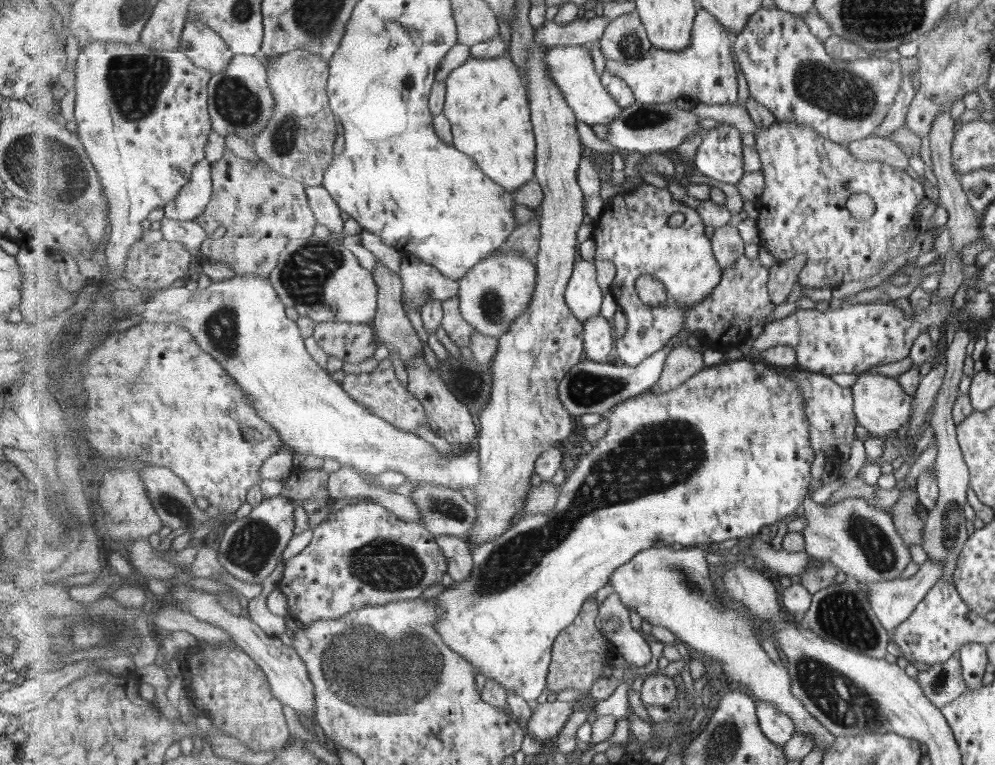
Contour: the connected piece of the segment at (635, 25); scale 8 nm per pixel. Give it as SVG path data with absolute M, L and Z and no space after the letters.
M637 10L609 21L599 43L605 58L623 64L637 62L653 47Z

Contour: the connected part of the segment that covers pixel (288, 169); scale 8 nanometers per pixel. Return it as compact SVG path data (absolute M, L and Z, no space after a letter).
M303 49L295 53L287 53L265 60L269 70L269 81L271 91L275 96L275 116L271 118L271 124L261 132L259 138L253 140L251 146L257 156L269 164L275 172L285 177L302 182L307 187L324 184L324 177L327 169L333 161L333 146L337 140L337 120L335 120L334 110L330 106L330 94L328 90L328 80L330 79L330 62L321 55L304 51Z

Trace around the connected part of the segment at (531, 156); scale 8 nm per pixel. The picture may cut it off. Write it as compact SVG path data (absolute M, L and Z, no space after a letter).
M509 54L499 58L469 57L459 68L453 70L446 80L444 111L451 122L454 145L473 158L485 175L497 184L513 192L536 177L536 136L532 122L527 84L520 68Z

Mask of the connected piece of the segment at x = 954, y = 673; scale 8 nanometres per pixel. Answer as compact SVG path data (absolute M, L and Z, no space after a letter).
M952 656L944 663L928 665L927 670L917 673L916 680L931 704L938 709L955 700L966 689L960 662Z

